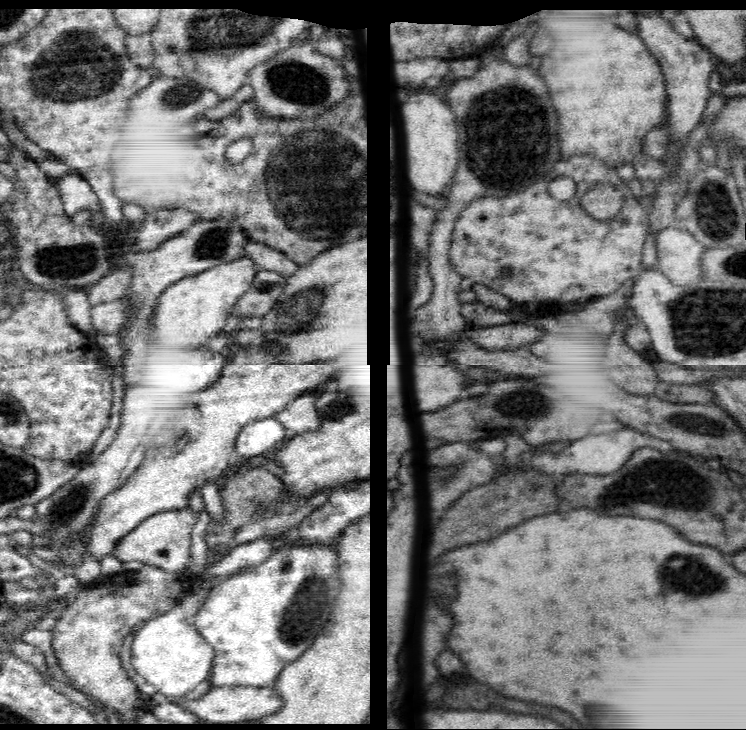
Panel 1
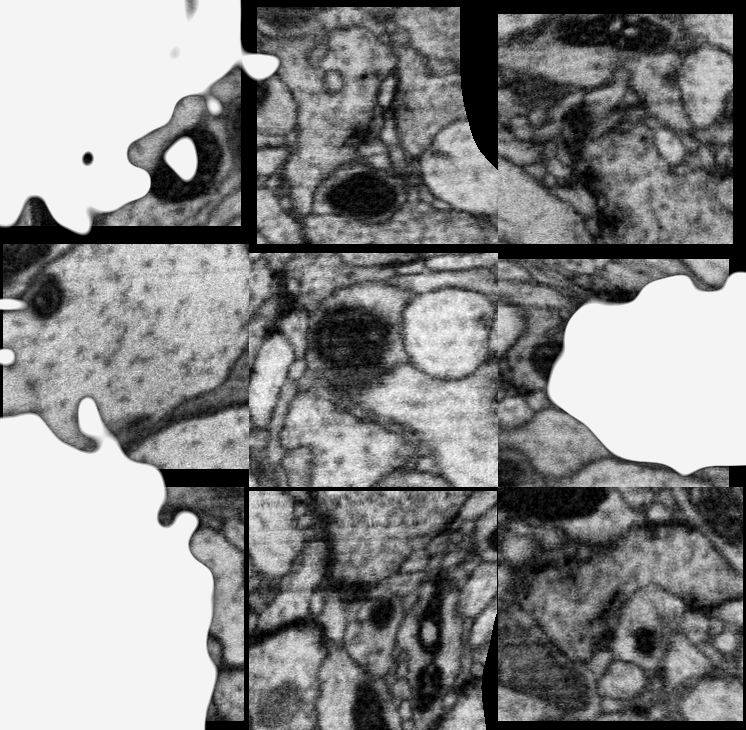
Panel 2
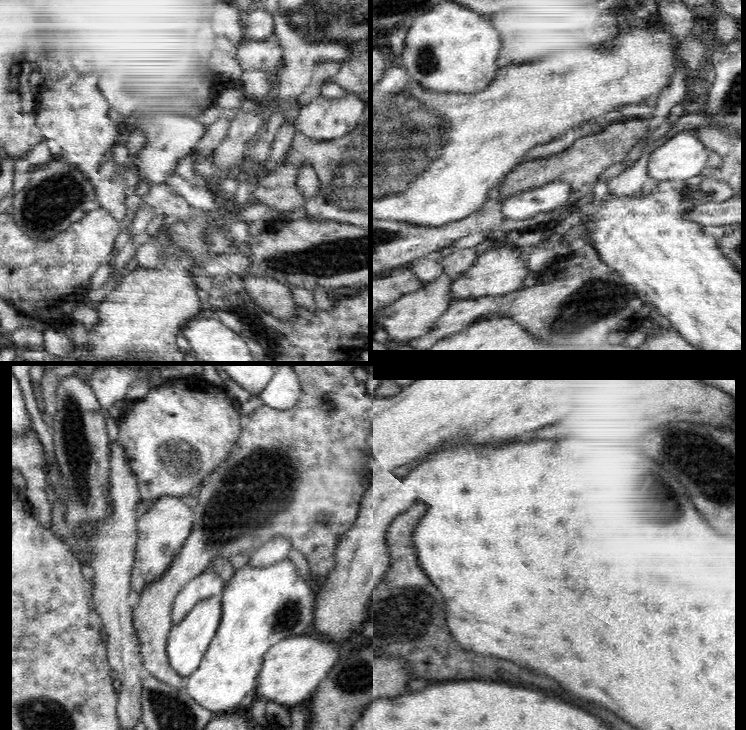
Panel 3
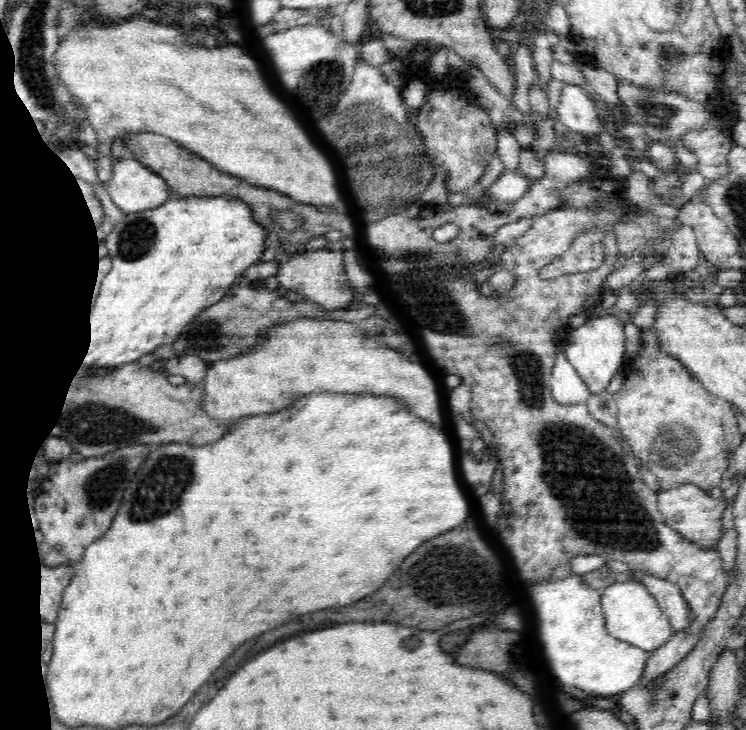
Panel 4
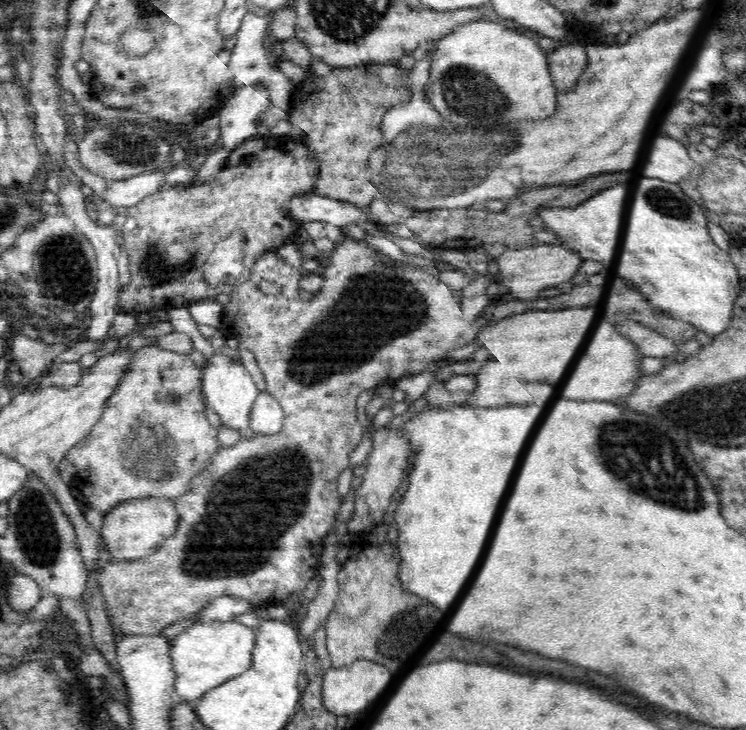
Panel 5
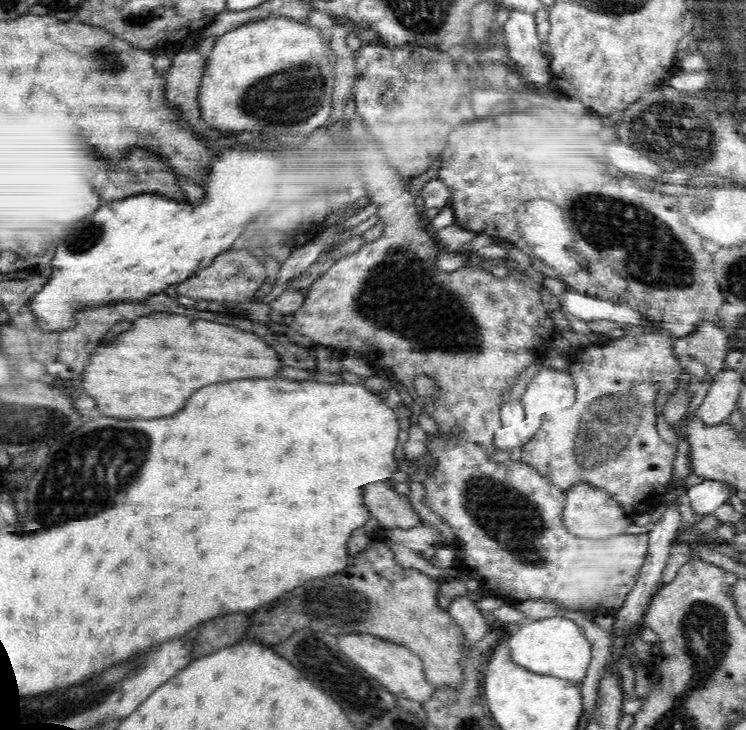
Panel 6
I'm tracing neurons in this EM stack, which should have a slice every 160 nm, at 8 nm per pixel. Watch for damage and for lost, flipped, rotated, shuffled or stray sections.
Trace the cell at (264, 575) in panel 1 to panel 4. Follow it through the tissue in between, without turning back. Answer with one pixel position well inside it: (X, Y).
(559, 611)

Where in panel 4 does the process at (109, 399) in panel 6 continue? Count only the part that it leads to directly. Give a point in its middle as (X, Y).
(321, 357)

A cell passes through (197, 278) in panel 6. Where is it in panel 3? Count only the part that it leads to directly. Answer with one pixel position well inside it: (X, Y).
(500, 271)

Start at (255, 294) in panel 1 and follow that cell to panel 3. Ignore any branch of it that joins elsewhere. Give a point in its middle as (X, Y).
(279, 192)

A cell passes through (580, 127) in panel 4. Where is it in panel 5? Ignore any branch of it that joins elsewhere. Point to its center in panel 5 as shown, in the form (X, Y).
(248, 68)

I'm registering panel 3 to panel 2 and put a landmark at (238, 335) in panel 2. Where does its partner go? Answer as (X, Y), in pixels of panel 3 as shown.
(460, 611)

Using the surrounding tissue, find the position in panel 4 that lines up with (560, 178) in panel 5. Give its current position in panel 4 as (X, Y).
(279, 173)

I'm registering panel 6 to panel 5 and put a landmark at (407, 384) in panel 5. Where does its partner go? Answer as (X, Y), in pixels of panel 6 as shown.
(367, 375)

